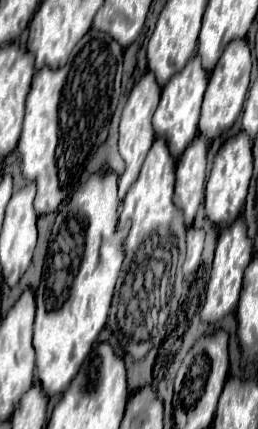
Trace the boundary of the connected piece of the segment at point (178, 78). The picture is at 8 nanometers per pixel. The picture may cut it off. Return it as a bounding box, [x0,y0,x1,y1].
[153,56,209,158]

